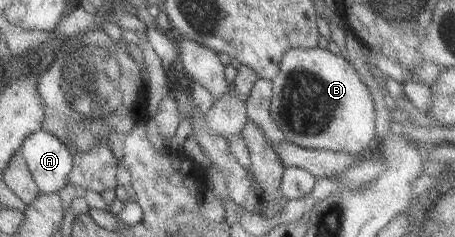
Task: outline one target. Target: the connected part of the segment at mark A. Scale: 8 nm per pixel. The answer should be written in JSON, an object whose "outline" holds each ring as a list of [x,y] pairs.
{"outline":[[[36,130],[24,138],[18,152],[39,194],[56,193],[65,186],[72,169],[72,152],[58,138],[44,130]]]}

